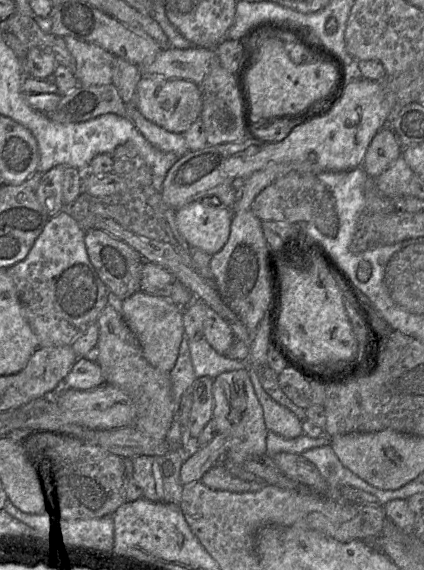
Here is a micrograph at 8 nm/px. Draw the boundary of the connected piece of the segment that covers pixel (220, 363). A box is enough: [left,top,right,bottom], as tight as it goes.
[189,337,249,379]

